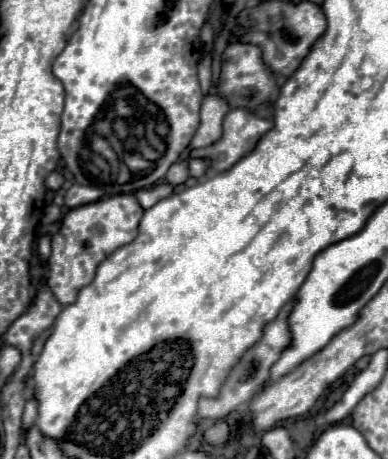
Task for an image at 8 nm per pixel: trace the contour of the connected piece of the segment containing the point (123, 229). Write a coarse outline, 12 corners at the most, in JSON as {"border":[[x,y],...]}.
{"border":[[133,194],[73,208],[53,236],[49,286],[65,306],[133,242]]}

